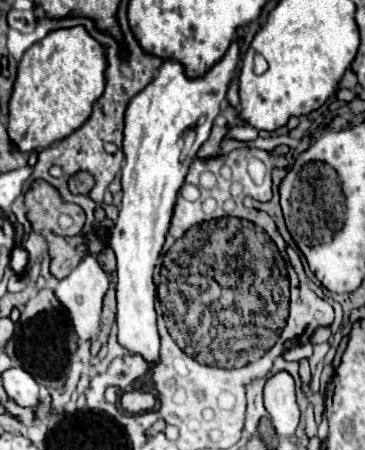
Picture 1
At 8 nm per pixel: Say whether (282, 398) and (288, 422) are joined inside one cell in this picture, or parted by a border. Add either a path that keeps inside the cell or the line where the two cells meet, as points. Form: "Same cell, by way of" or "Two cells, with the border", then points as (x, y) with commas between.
Same cell, by way of (281, 410)

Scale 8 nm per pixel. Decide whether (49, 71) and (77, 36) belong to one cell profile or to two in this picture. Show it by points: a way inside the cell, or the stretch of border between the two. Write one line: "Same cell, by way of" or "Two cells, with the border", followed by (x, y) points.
Same cell, by way of (55, 64)

